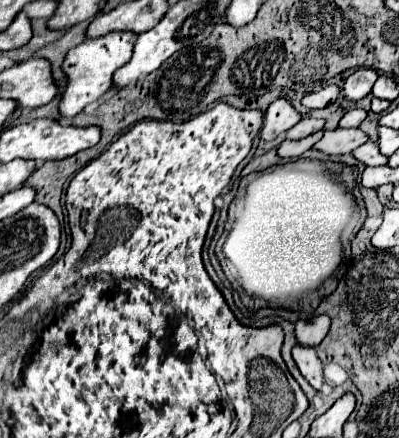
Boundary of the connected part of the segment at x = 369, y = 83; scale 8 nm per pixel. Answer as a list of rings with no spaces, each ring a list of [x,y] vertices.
[[[364,67],[364,69],[356,69],[356,71],[346,79],[346,83],[344,83],[344,95],[346,95],[348,99],[352,99],[352,101],[358,101],[358,99],[366,97],[366,95],[372,91],[376,79],[378,79],[378,71],[366,69],[366,67]]]

